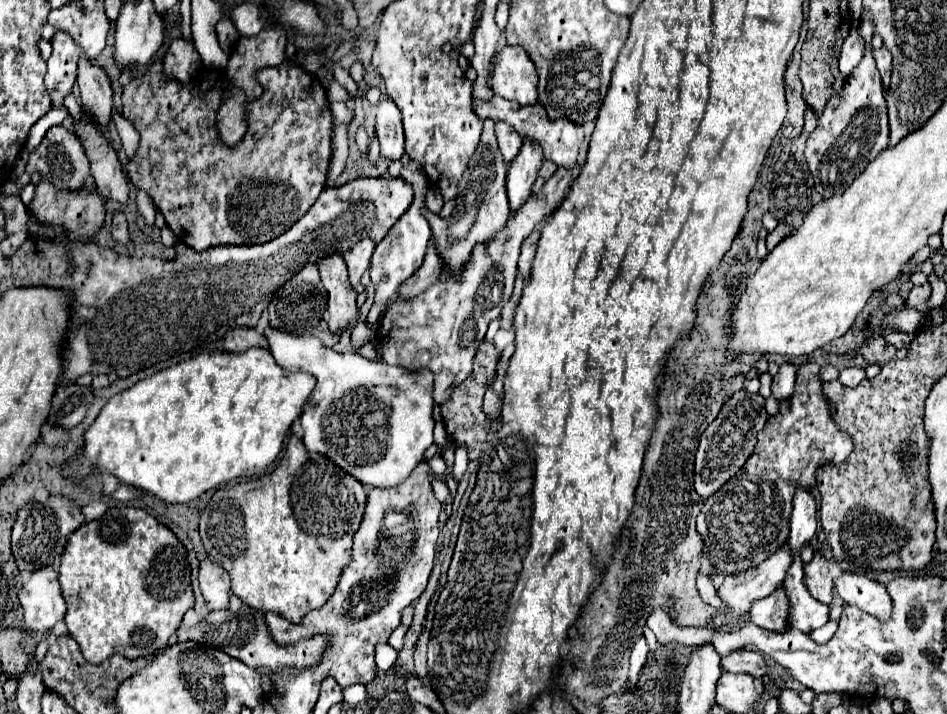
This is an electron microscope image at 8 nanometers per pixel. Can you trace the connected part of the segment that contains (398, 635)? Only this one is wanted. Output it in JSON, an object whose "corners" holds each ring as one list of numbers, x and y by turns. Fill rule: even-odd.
{"corners":[[399,625,398,628,393,631,391,636,389,637,388,643,393,646,396,650,400,650,403,646,404,637,408,628,404,625]]}

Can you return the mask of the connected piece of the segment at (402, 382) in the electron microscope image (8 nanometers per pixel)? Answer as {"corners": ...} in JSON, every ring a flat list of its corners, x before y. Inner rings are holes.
{"corners":[[267,326,263,334,279,366,293,372,303,370,317,378,313,396,309,398,309,404,305,404,305,414,301,414,301,426,305,430,305,448,311,454,327,456,333,464,337,464,341,470,345,470,365,486,391,488,403,482,411,474,411,470,423,460,425,450,433,444,433,376,429,376,429,372,405,372,405,368,389,366,385,362,373,362,363,358,361,354,335,352,323,346,323,342,315,336,293,336,287,332,279,332,271,326],[387,470,389,480,375,480,383,476,367,476,385,474]]}

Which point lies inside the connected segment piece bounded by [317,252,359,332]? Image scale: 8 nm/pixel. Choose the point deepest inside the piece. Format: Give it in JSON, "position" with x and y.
{"position":[342,309]}

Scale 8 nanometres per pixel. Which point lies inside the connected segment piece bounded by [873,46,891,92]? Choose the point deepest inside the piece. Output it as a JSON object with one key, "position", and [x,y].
{"position":[882,57]}

